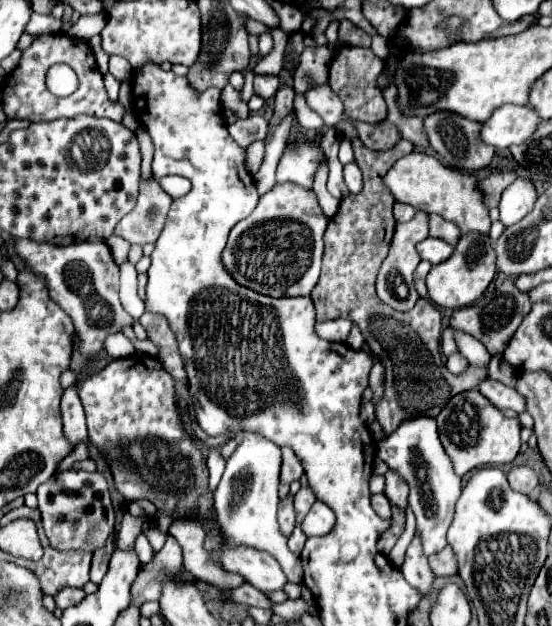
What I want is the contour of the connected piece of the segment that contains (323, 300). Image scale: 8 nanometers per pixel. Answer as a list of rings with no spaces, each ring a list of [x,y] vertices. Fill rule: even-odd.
[[[355,139],[353,151],[359,169],[363,171],[363,191],[359,195],[345,197],[339,205],[339,211],[331,217],[327,225],[327,231],[323,235],[323,271],[317,287],[311,293],[311,299],[317,309],[317,323],[333,321],[339,317],[351,319],[361,327],[365,343],[369,345],[373,355],[377,359],[383,359],[387,369],[385,395],[375,411],[385,437],[389,437],[397,429],[397,425],[409,417],[409,411],[419,411],[417,405],[425,405],[427,417],[437,417],[451,395],[467,389],[477,389],[477,383],[487,377],[487,365],[469,365],[467,371],[459,375],[449,373],[439,349],[441,313],[429,299],[419,299],[419,303],[407,313],[393,311],[389,305],[377,299],[377,271],[381,269],[381,261],[389,251],[389,243],[395,231],[395,199],[383,183],[383,177],[397,159],[413,151],[413,143],[409,143],[407,139],[399,139],[387,151],[373,151],[367,149],[359,139]]]

